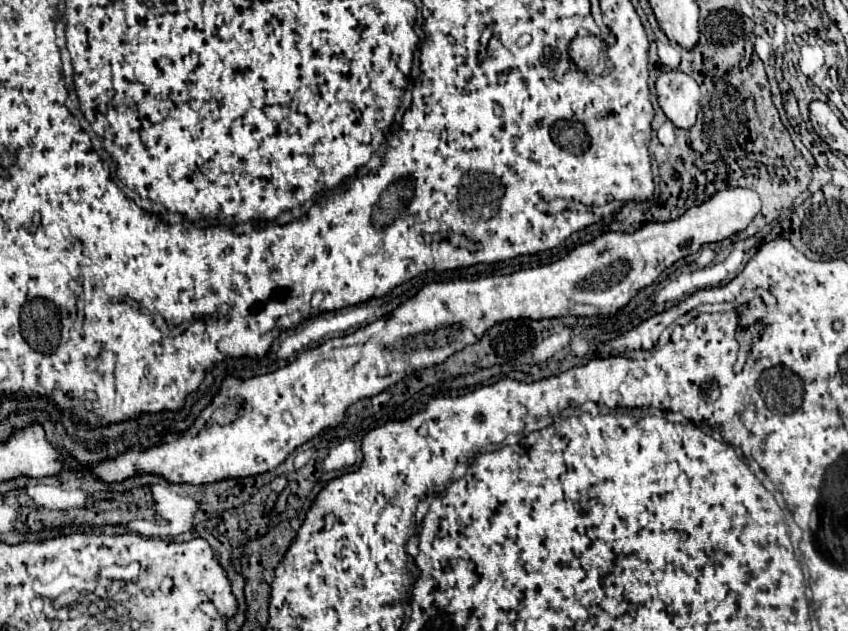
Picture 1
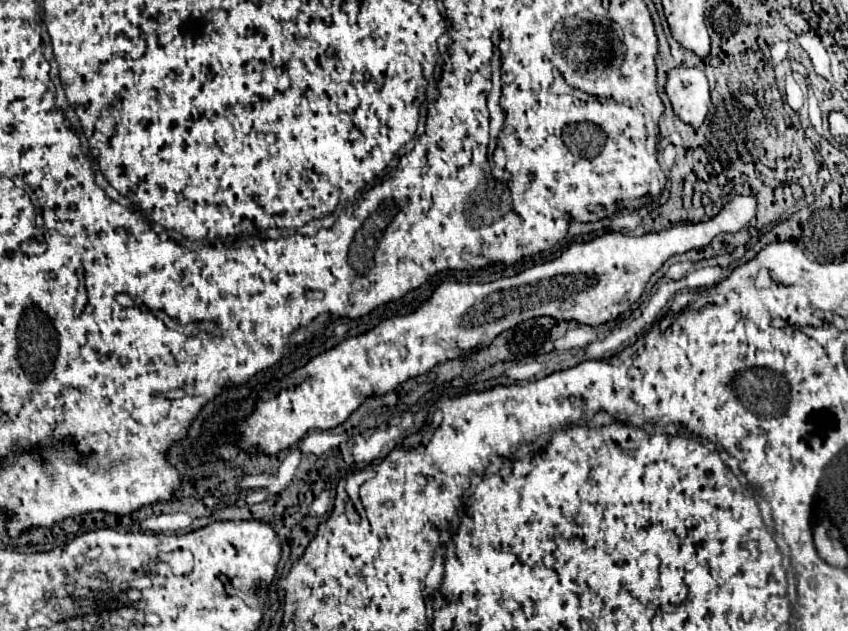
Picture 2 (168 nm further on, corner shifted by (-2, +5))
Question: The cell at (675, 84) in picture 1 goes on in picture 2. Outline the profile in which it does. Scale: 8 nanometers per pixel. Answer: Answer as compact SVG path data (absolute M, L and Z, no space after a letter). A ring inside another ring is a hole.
M674 68L668 72L666 94L672 102L674 114L698 128L704 124L708 108L710 108L710 90L708 78L700 68Z

